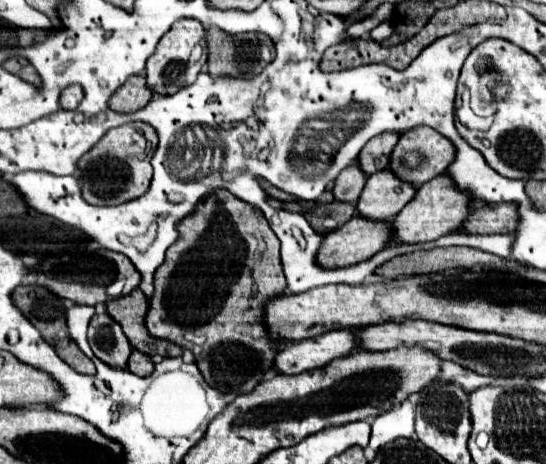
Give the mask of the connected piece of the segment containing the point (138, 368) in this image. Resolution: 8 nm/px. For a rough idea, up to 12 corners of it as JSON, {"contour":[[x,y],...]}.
{"contour":[[134,349],[128,369],[136,375],[150,375],[154,363]]}

